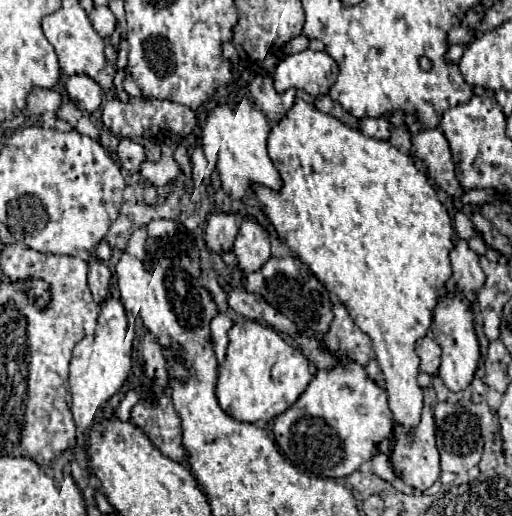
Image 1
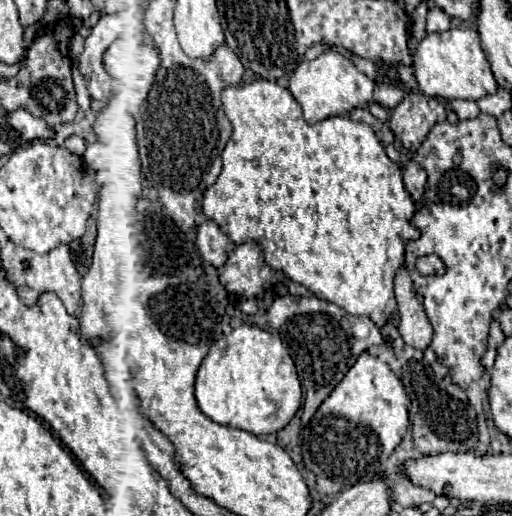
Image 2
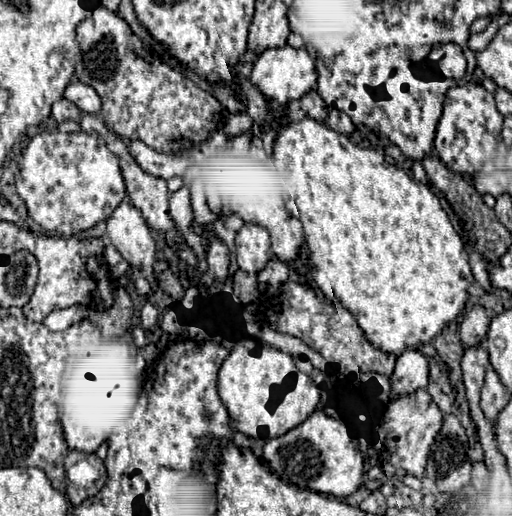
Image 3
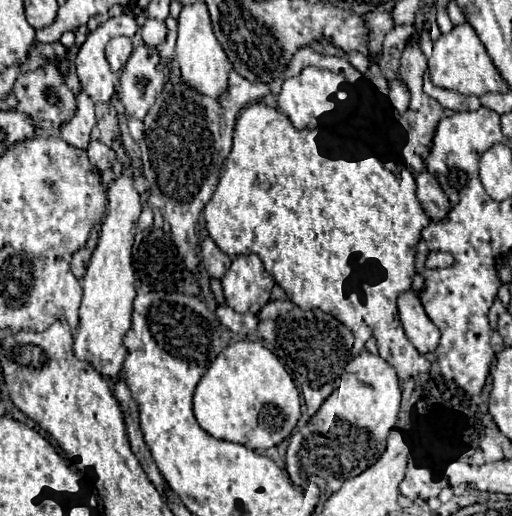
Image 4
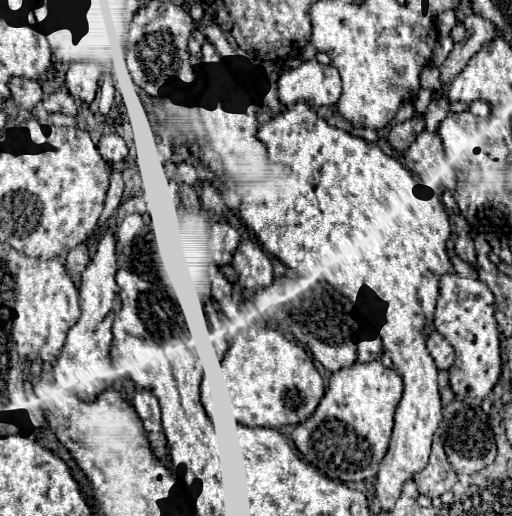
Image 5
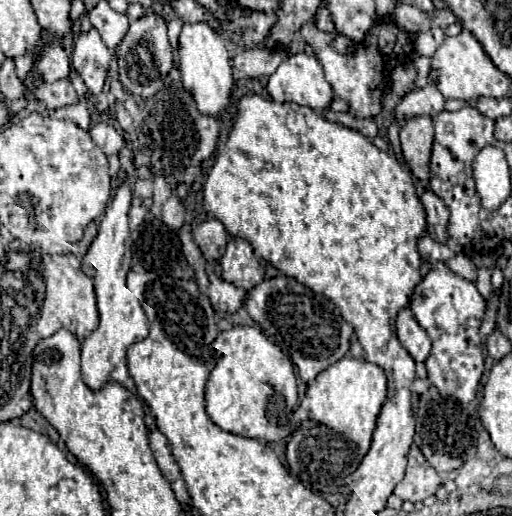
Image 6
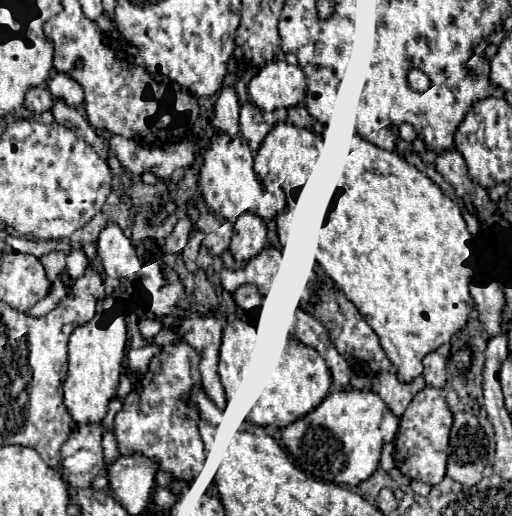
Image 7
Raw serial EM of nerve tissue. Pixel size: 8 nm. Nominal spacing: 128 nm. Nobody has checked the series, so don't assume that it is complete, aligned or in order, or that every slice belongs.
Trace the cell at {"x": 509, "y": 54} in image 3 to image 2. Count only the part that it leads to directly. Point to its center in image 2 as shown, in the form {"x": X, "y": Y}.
{"x": 450, "y": 66}

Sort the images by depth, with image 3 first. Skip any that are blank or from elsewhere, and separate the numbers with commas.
3, 7, 1, 5, 6, 4, 2

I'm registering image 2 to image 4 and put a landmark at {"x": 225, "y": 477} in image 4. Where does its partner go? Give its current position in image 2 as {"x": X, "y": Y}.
{"x": 228, "y": 460}

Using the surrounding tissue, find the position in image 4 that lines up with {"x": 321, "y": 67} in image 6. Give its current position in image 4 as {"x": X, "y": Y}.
{"x": 325, "y": 82}

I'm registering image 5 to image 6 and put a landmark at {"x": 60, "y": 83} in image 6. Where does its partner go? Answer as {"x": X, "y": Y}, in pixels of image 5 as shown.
{"x": 58, "y": 92}

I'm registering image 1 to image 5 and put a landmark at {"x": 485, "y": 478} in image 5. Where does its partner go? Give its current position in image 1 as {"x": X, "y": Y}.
{"x": 475, "y": 473}

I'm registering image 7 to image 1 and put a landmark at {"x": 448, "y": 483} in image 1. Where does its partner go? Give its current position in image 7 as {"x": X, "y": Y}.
{"x": 457, "y": 489}

